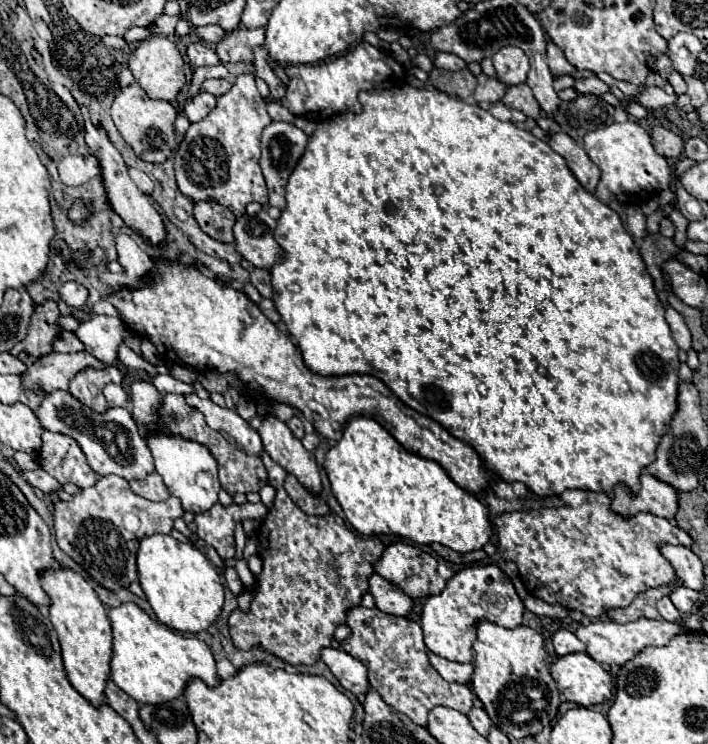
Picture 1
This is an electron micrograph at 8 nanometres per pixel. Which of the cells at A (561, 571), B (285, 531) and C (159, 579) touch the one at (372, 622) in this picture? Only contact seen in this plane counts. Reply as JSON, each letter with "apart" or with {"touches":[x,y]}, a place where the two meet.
{"A":"apart","B":{"touches":[347,612]},"C":"apart"}

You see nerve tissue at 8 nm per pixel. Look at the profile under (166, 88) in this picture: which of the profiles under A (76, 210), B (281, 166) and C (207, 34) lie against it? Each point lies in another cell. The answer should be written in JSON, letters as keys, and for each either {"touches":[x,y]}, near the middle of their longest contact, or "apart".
{"A":"apart","B":"apart","C":"apart"}

